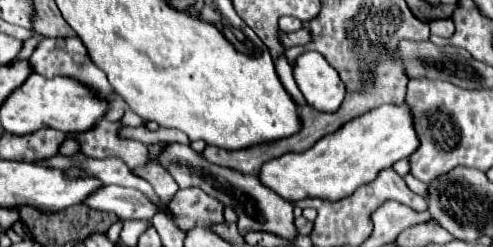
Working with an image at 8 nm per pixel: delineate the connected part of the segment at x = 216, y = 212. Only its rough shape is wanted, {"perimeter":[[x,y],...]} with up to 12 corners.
{"perimeter":[[200,187],[168,205],[184,231],[224,221],[224,205]]}

